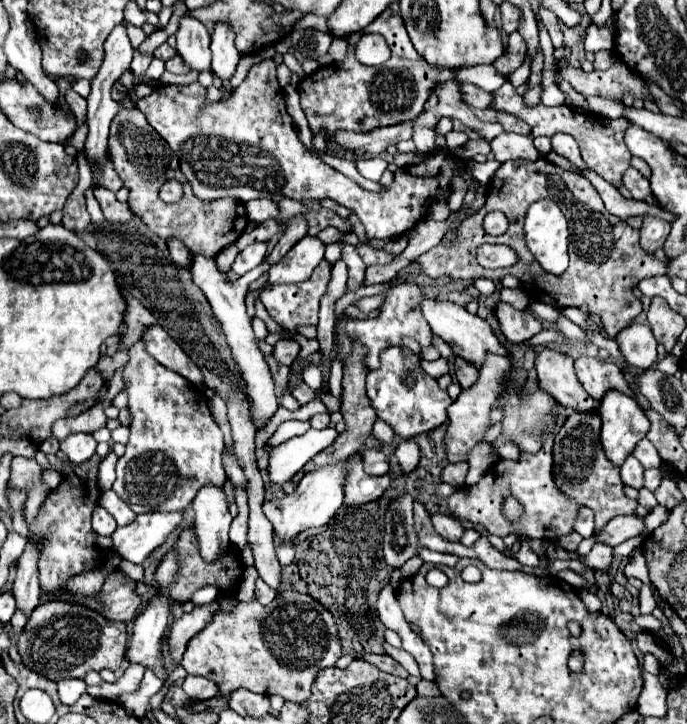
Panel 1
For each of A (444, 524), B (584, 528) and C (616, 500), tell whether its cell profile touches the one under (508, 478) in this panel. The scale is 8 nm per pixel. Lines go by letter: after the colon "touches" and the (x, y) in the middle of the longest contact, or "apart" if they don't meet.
A: touches (455, 516)
B: touches (576, 518)
C: touches (553, 475)

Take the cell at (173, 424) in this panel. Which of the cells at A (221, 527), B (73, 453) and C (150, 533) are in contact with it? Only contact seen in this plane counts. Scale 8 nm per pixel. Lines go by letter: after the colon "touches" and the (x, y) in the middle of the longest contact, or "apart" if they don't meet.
A: touches (205, 485)
B: apart
C: touches (159, 512)

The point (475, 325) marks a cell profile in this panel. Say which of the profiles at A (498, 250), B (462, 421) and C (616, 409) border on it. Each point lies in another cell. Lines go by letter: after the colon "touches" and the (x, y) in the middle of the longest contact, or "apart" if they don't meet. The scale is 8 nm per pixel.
A: apart
B: touches (494, 353)
C: apart

